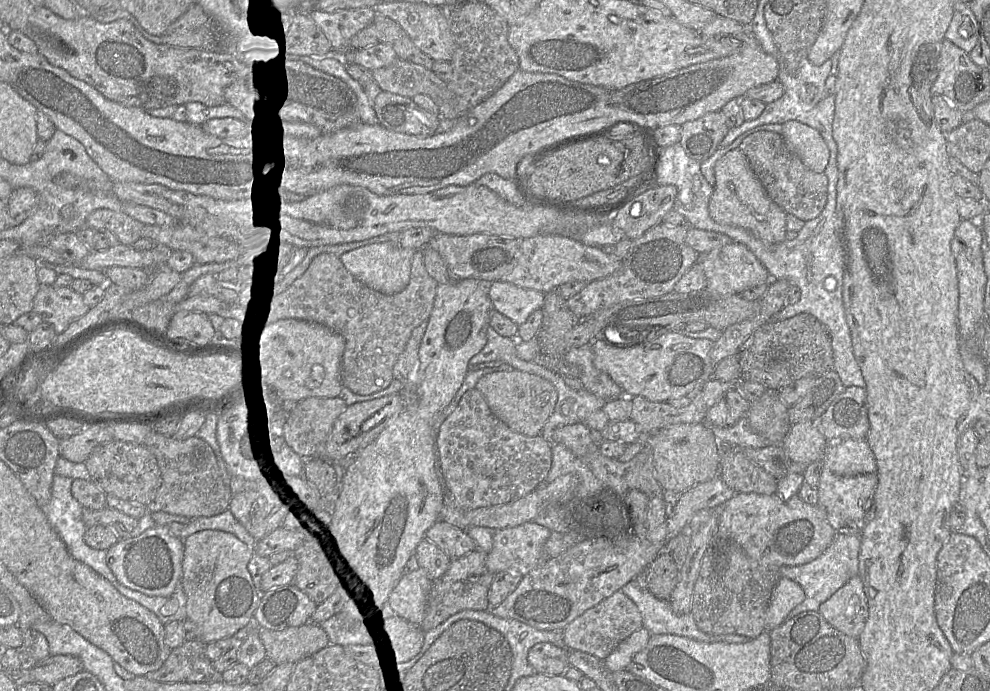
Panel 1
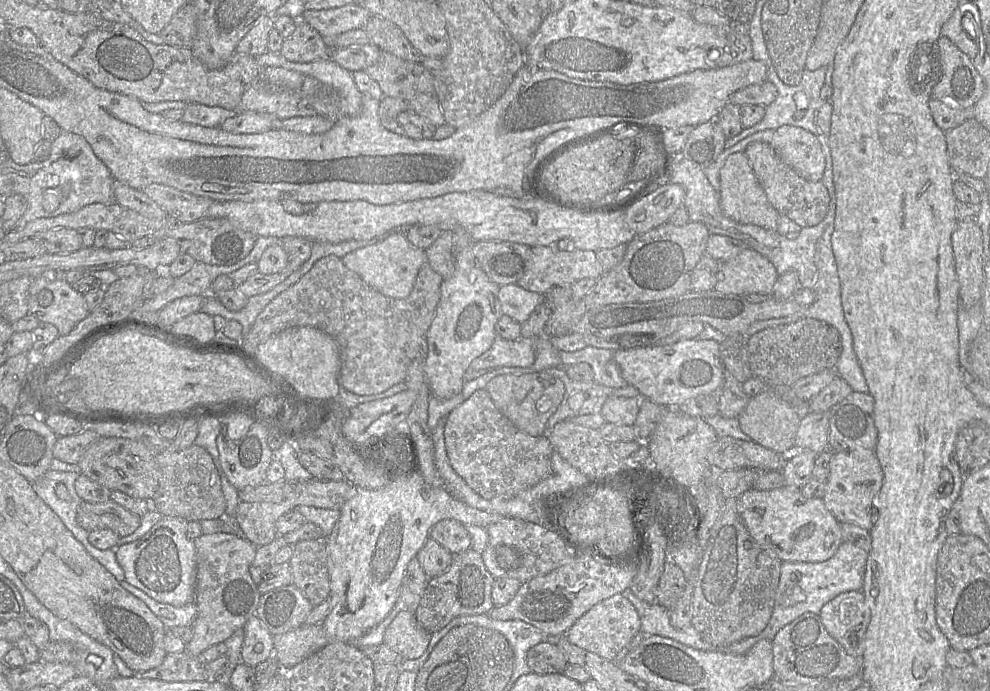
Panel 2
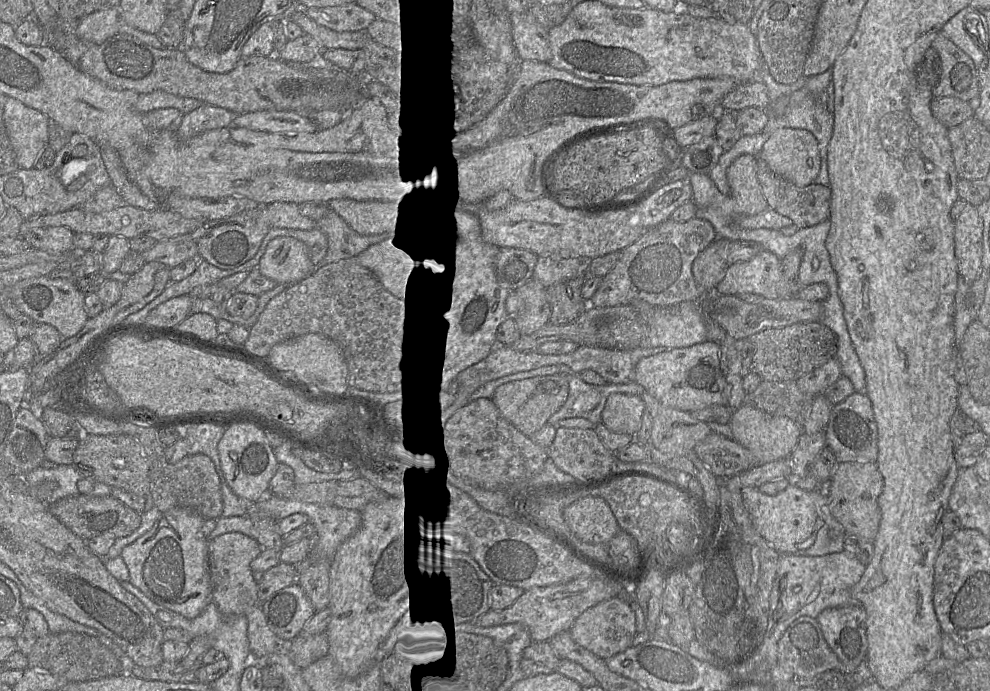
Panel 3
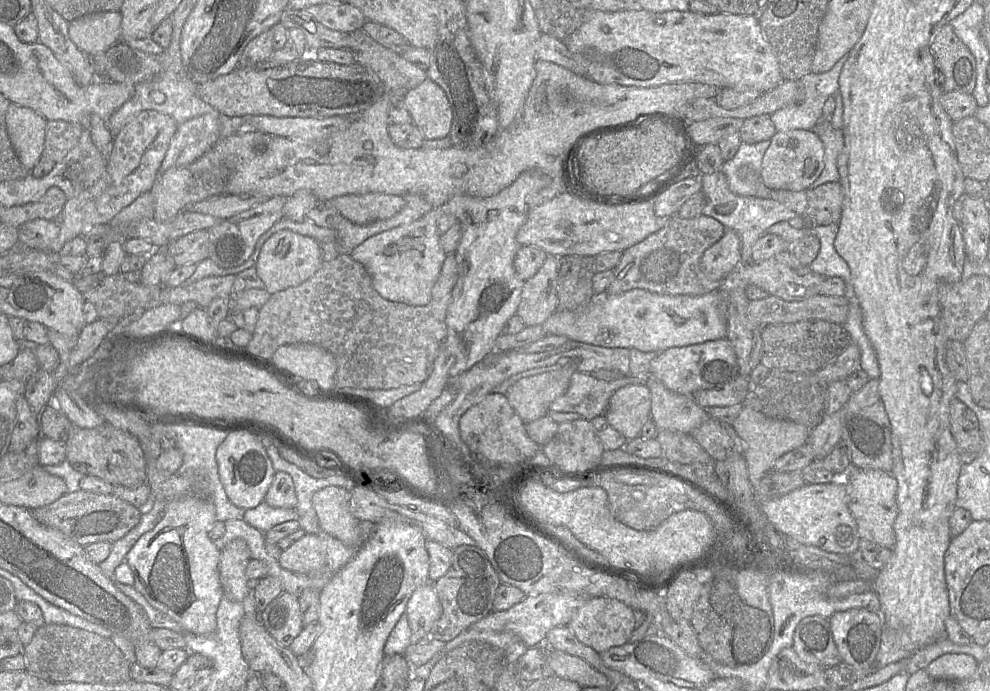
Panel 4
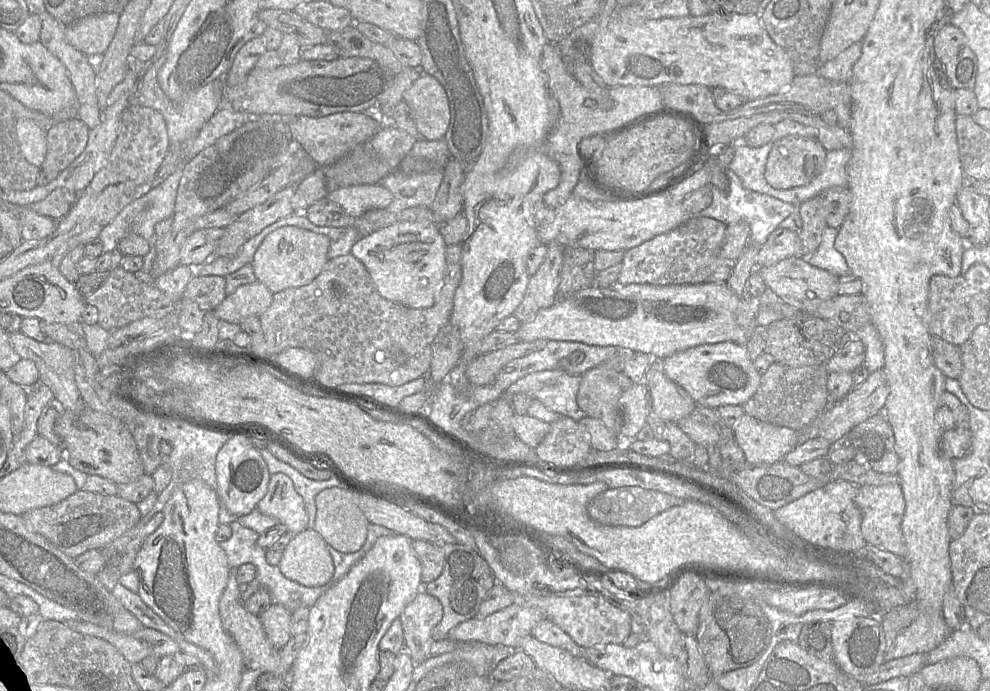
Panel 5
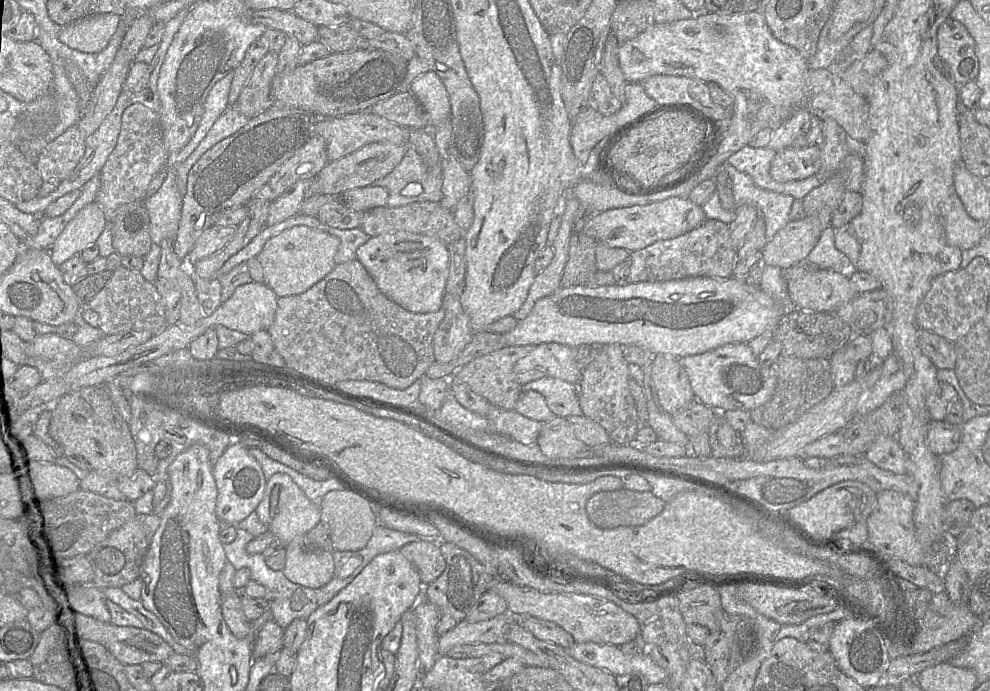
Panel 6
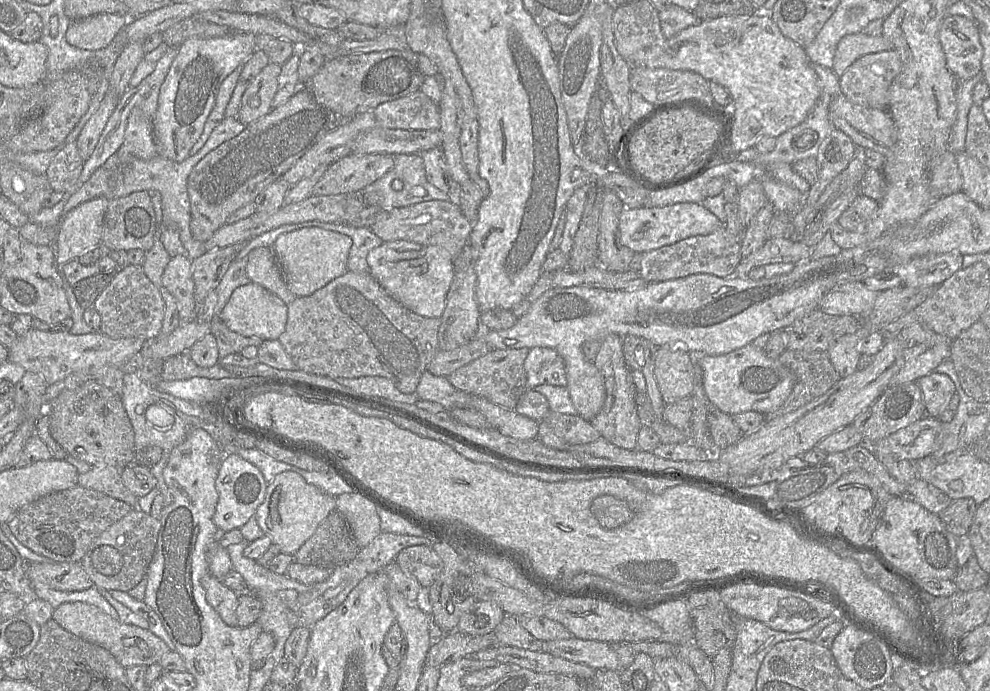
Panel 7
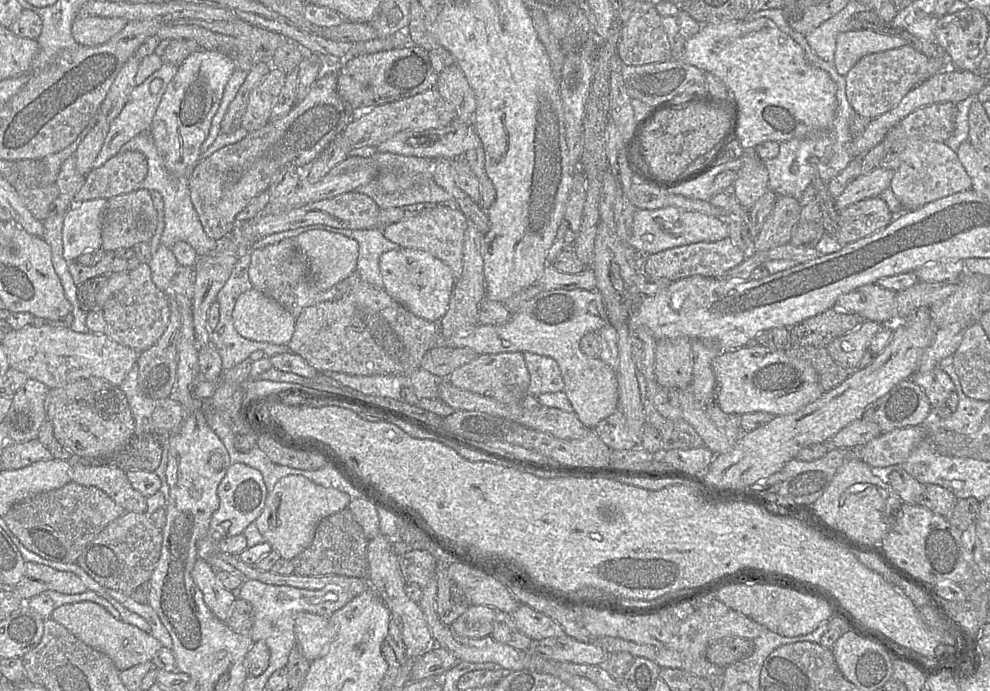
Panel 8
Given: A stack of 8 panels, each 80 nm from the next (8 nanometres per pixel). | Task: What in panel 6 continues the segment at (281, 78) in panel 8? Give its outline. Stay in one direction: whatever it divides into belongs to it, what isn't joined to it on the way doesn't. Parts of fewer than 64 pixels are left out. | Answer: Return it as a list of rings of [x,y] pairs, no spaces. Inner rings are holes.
[[[267,52],[254,68],[234,107],[252,119],[266,111],[271,103],[271,84],[276,75],[278,54]]]

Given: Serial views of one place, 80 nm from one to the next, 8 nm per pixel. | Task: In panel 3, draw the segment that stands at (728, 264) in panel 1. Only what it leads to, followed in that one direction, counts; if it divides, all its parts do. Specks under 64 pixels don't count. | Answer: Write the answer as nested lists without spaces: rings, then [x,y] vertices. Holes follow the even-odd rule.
[[[763,250],[748,261],[730,264],[715,291],[725,295],[754,293],[768,299],[785,299],[795,297],[800,288],[795,280],[784,276],[782,260]]]

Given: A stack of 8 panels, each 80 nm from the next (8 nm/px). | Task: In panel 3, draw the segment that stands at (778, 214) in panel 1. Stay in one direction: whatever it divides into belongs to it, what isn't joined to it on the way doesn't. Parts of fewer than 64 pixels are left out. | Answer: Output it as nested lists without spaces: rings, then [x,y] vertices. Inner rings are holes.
[[[739,156],[728,167],[726,176],[737,215],[753,216],[769,208],[757,177],[756,157]]]

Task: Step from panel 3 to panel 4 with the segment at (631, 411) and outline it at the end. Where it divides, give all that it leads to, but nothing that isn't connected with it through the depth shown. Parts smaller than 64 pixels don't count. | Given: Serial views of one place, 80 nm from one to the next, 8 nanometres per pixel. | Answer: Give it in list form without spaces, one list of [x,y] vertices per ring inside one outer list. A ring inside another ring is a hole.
[[[629,385],[615,391],[608,402],[604,417],[609,425],[628,441],[638,438],[643,425],[650,419],[651,395],[646,385]]]

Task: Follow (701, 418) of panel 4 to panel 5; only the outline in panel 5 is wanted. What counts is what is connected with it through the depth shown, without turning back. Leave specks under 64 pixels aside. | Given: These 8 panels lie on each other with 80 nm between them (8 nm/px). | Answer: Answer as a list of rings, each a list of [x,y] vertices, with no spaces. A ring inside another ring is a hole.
[[[654,359],[645,375],[652,411],[661,419],[677,423],[696,407],[692,397],[664,373],[663,359]]]

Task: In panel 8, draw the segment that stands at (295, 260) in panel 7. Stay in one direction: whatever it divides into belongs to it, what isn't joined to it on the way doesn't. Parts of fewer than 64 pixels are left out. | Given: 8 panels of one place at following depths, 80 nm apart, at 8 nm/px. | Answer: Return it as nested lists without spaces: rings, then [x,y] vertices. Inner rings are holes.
[[[315,229],[298,235],[296,241],[308,259],[312,280],[319,289],[327,290],[355,272],[359,252],[356,240],[342,234]]]

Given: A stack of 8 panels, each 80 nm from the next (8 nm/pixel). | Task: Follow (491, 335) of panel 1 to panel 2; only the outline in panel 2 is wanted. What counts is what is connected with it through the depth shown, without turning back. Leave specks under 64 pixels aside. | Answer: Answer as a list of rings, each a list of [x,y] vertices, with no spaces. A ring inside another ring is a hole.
[[[496,334],[491,347],[470,363],[464,383],[496,368],[531,366],[535,361],[533,340],[507,340]]]

